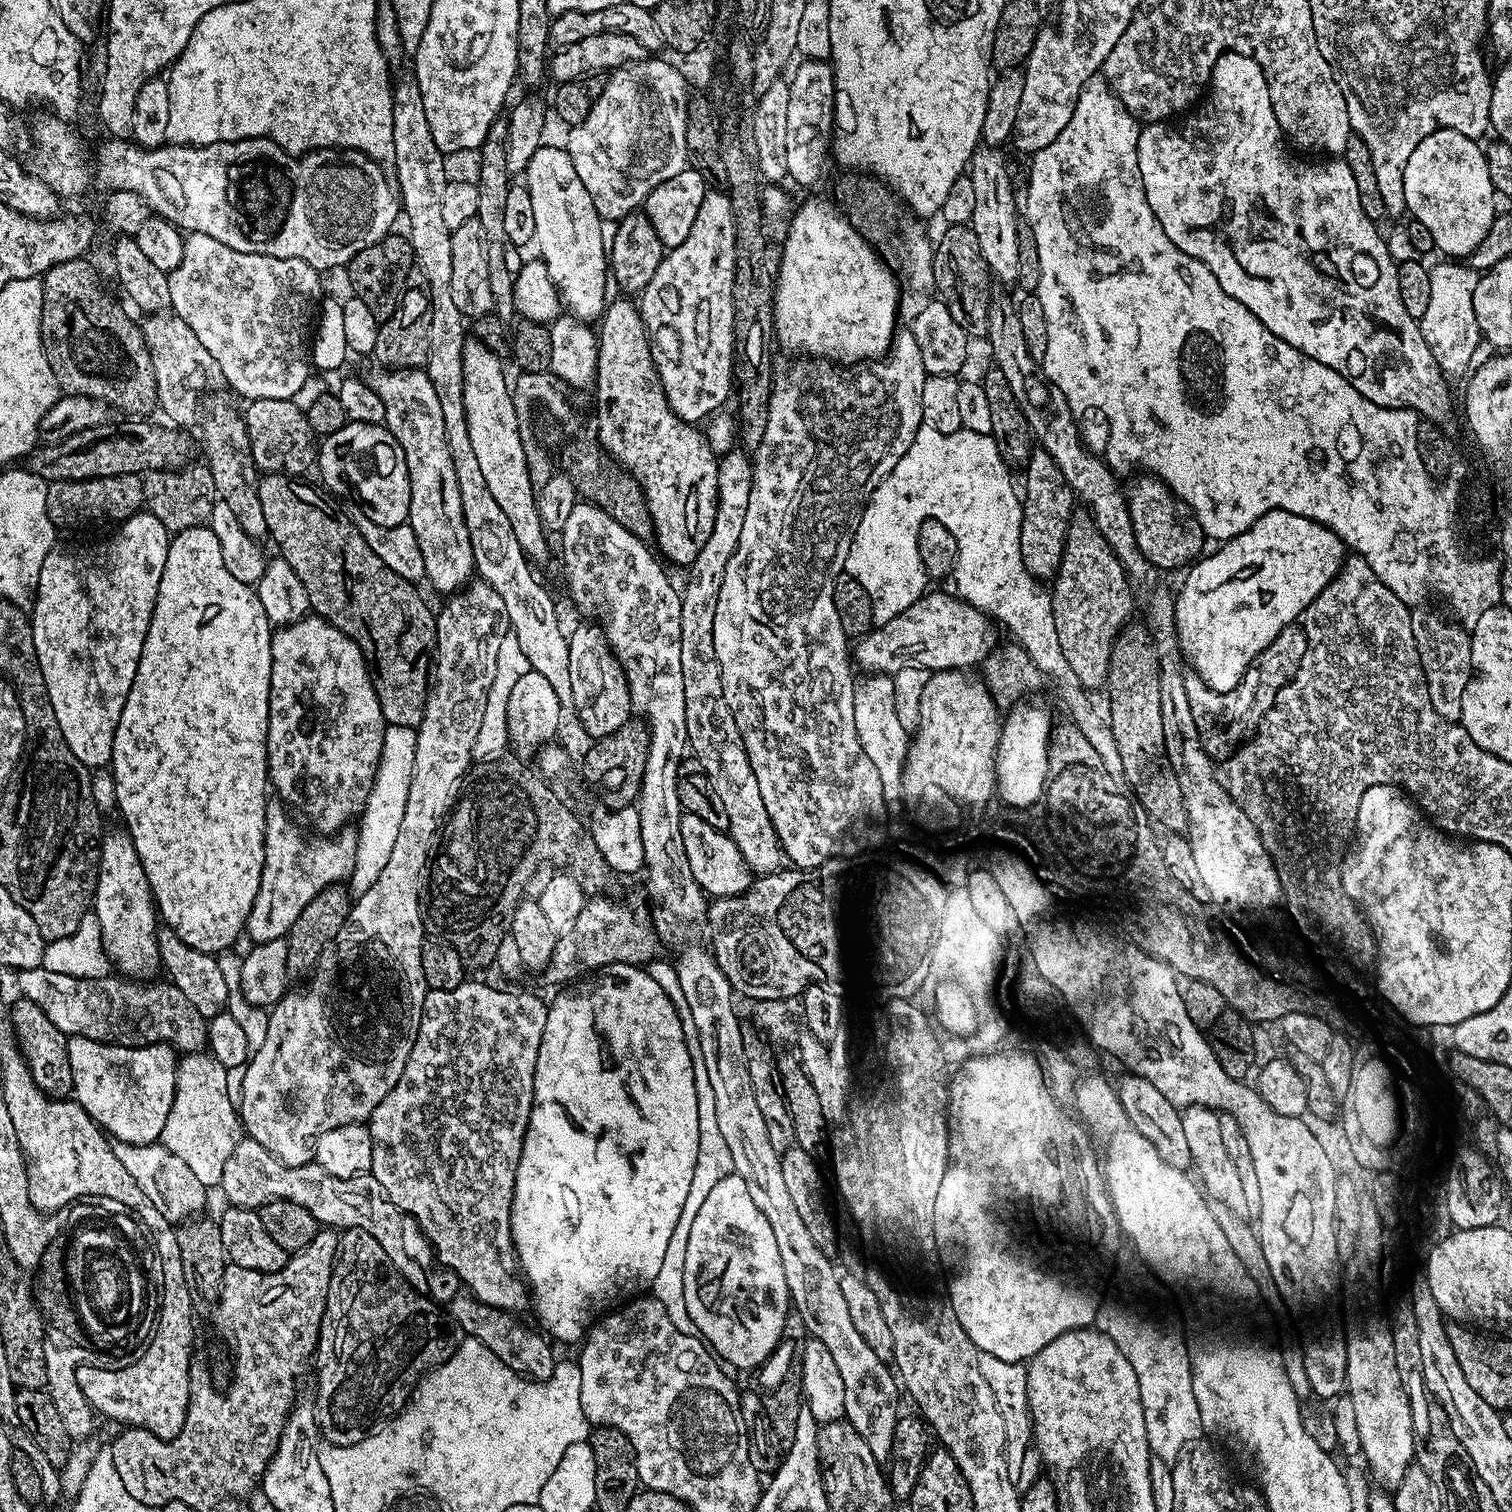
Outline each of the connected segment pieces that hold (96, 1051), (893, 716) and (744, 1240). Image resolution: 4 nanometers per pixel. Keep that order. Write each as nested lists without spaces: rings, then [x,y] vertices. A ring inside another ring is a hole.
[[[74,1036],[68,1041],[73,1070],[72,1096],[112,1140],[154,1144],[162,1134],[175,1098],[177,1061],[167,1060],[155,1047],[127,1048],[94,1038]]]
[[[872,674],[868,680],[859,681],[854,698],[854,726],[858,730],[858,740],[862,742],[862,750],[870,757],[870,762],[878,769],[878,778],[882,778],[884,787],[884,798],[889,802],[901,799],[900,783],[904,773],[904,759],[908,753],[908,742],[910,732],[902,726],[902,721],[898,719],[898,710],[894,710],[894,682],[892,676],[888,674]]]
[[[729,1174],[718,1182],[718,1186],[714,1186],[714,1190],[710,1190],[710,1194],[706,1197],[706,1202],[702,1202],[702,1210],[698,1210],[698,1214],[694,1217],[694,1226],[690,1226],[690,1242],[686,1242],[686,1262],[684,1263],[684,1297],[686,1298],[686,1310],[688,1311],[691,1327],[693,1329],[697,1328],[695,1331],[703,1337],[707,1347],[725,1365],[733,1364],[736,1368],[759,1369],[780,1343],[780,1336],[783,1334],[783,1322],[790,1313],[787,1274],[783,1266],[783,1258],[780,1256],[778,1244],[774,1238],[774,1233],[770,1228],[768,1217],[760,1212],[750,1196],[750,1190],[747,1188],[746,1182],[738,1175]]]

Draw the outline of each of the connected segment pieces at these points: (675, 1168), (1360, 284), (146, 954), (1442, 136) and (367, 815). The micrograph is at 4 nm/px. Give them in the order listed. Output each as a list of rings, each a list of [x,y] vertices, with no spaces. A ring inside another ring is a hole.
[[[635,964],[606,965],[591,978],[585,979],[585,984],[576,993],[568,992],[558,997],[556,1004],[549,1003],[546,1030],[542,1030],[542,1046],[538,1046],[532,1108],[514,1178],[510,1226],[516,1262],[530,1289],[530,1308],[532,1304],[540,1319],[539,1327],[553,1341],[561,1340],[564,1344],[579,1345],[588,1329],[605,1313],[631,1301],[637,1293],[644,1294],[651,1289],[654,1278],[658,1278],[662,1258],[666,1258],[666,1245],[670,1242],[670,1234],[674,1234],[678,1214],[682,1214],[682,1202],[686,1202],[686,1193],[694,1178],[694,1162],[698,1162],[698,1094],[694,1052],[684,1041],[684,1024],[671,998],[648,972]]]
[[[1224,52],[1212,68],[1210,87],[1202,103],[1188,115],[1180,118],[1185,120],[1177,119],[1175,123],[1145,123],[1138,138],[1138,170],[1142,174],[1142,186],[1146,190],[1150,210],[1154,210],[1162,230],[1166,230],[1166,238],[1170,238],[1170,242],[1174,242],[1178,250],[1190,254],[1190,258],[1198,258],[1203,264],[1210,266],[1222,290],[1242,302],[1242,306],[1254,313],[1278,338],[1290,342],[1290,346],[1294,346],[1302,354],[1312,356],[1318,362],[1347,376],[1359,392],[1370,394],[1370,398],[1378,406],[1411,408],[1423,419],[1433,420],[1439,426],[1454,423],[1456,416],[1452,413],[1452,392],[1447,384],[1449,381],[1439,366],[1432,346],[1427,344],[1421,325],[1414,318],[1410,318],[1410,314],[1406,314],[1406,306],[1402,306],[1402,294],[1398,294],[1397,261],[1392,260],[1387,242],[1380,237],[1380,232],[1376,229],[1379,228],[1377,221],[1362,214],[1362,202],[1358,202],[1358,186],[1354,183],[1354,174],[1350,174],[1347,162],[1343,158],[1328,158],[1323,161],[1325,164],[1303,164],[1300,160],[1291,160],[1288,157],[1288,152],[1284,149],[1285,134],[1278,126],[1278,118],[1270,102],[1268,83],[1263,70],[1252,56]]]
[[[122,830],[120,834],[103,837],[100,846],[100,876],[96,880],[94,915],[100,923],[104,949],[117,973],[129,978],[152,978],[156,976],[156,971],[161,971],[160,946],[156,941],[158,909],[155,900],[152,899],[152,887],[138,858],[138,850],[134,850],[134,842],[128,837],[127,831]]]
[[[1438,128],[1422,138],[1422,142],[1414,146],[1410,162],[1406,162],[1404,185],[1405,209],[1411,219],[1422,222],[1422,226],[1430,230],[1436,243],[1435,251],[1445,252],[1448,255],[1445,257],[1470,257],[1482,245],[1497,218],[1498,193],[1490,182],[1484,148],[1477,141],[1471,140],[1466,132]]]
[[[391,724],[383,736],[383,748],[380,755],[379,769],[371,794],[361,815],[361,828],[358,828],[355,850],[355,870],[348,879],[351,893],[360,897],[378,880],[391,851],[406,812],[406,800],[410,792],[410,778],[413,772],[414,750],[416,749],[415,729]]]

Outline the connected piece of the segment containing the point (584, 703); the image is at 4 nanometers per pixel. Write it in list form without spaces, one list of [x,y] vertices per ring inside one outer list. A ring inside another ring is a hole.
[[[599,627],[580,628],[568,636],[568,665],[572,691],[571,707],[586,734],[593,741],[597,741],[617,732],[630,718],[628,684],[620,663],[609,651],[608,641]]]

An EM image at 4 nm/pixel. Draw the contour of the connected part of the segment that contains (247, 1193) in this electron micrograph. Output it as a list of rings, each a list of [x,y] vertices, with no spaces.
[[[241,1138],[238,1146],[234,1146],[234,1154],[230,1154],[226,1162],[226,1170],[222,1170],[218,1188],[224,1191],[227,1203],[233,1208],[260,1210],[274,1200],[295,1200],[298,1206],[310,1210],[310,1214],[314,1214],[321,1225],[336,1230],[361,1228],[371,1243],[386,1250],[386,1258],[390,1258],[392,1265],[404,1275],[405,1282],[411,1288],[423,1293],[440,1292],[444,1288],[442,1277],[432,1276],[428,1280],[427,1270],[404,1249],[405,1217],[394,1206],[386,1190],[382,1190],[382,1182],[378,1182],[371,1174],[334,1178],[334,1174],[322,1170],[322,1166],[315,1162],[288,1168],[281,1160],[274,1158],[274,1154],[270,1154],[262,1142]]]

